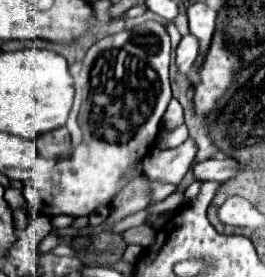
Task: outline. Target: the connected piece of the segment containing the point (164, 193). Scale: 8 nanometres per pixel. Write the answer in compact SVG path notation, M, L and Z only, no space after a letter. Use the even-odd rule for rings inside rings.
M152 181L152 203L166 199L174 191L176 191L176 185L164 185L164 183L158 183L158 181Z

